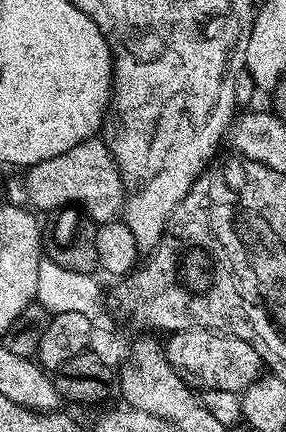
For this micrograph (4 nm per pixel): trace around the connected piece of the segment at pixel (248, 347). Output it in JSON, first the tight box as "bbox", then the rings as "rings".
{"bbox":[164,329,264,395],"rings":[[[196,329],[171,333],[165,339],[164,353],[172,368],[191,383],[199,382],[199,387],[236,395],[241,395],[253,382],[257,382],[264,370],[262,358],[252,343],[220,331]]]}

